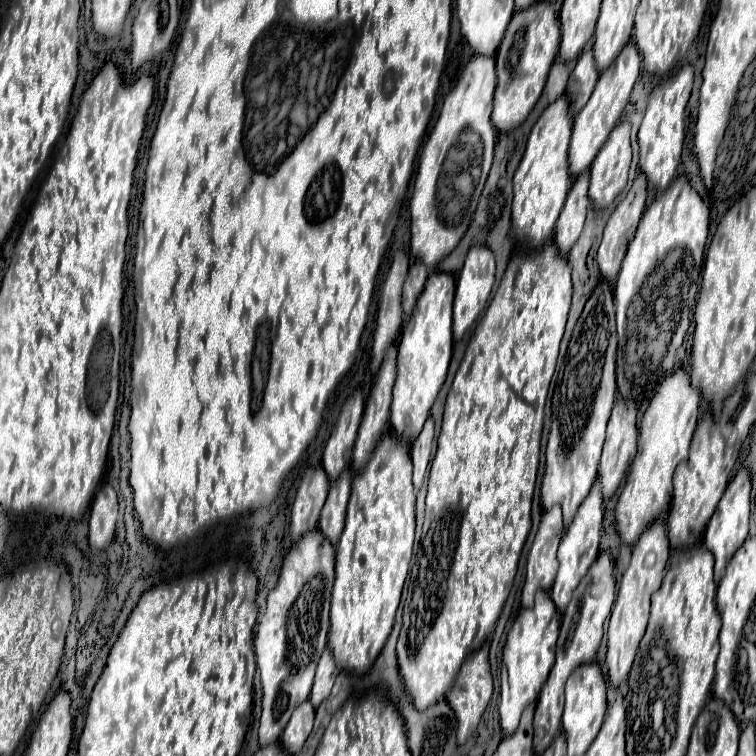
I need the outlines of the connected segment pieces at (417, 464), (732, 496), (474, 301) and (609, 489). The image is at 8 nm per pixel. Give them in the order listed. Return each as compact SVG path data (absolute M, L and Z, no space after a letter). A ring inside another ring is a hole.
M429 417L425 421L425 427L421 431L421 435L415 439L413 447L411 447L411 459L413 459L413 485L415 489L421 487L429 459L431 459L431 445L433 445L433 419Z
M739 469L737 475L727 485L711 521L707 525L703 535L703 546L713 553L715 557L715 581L719 583L727 561L733 557L733 553L743 545L747 531L749 531L749 505L751 505L751 475L749 469Z
M473 245L457 279L453 303L453 337L459 341L485 311L495 283L495 259L485 245Z
M617 397L609 425L607 425L607 439L605 439L603 455L601 455L601 463L599 463L599 481L603 485L605 499L609 499L617 491L617 487L621 485L621 481L627 475L627 469L635 457L635 451L637 451L637 425L635 423L637 423L635 403Z

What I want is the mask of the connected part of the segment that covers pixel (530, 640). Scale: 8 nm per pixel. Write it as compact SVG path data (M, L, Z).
M547 591L535 593L535 605L519 613L513 621L511 631L507 633L507 641L503 647L503 669L501 669L501 691L499 699L500 725L505 735L513 734L519 725L519 717L523 709L533 703L549 675L555 661L555 641L559 635L561 615L553 605Z

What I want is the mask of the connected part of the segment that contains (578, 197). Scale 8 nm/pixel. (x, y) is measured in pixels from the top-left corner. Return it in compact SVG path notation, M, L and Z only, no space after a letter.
M589 171L581 173L573 181L573 187L571 187L571 191L567 195L563 211L561 211L559 219L557 219L555 243L557 243L561 255L569 253L569 249L573 247L573 243L577 241L577 237L579 237L581 229L583 229L583 221L585 221L587 207L589 207L587 189L589 189Z

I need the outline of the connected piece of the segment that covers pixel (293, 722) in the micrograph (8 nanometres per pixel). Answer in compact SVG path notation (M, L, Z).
M309 701L301 703L295 711L293 711L293 717L289 719L283 735L281 735L281 743L283 743L283 749L289 753L289 755L295 755L301 751L303 743L307 741L311 729L313 729L313 717L315 717L315 709Z

